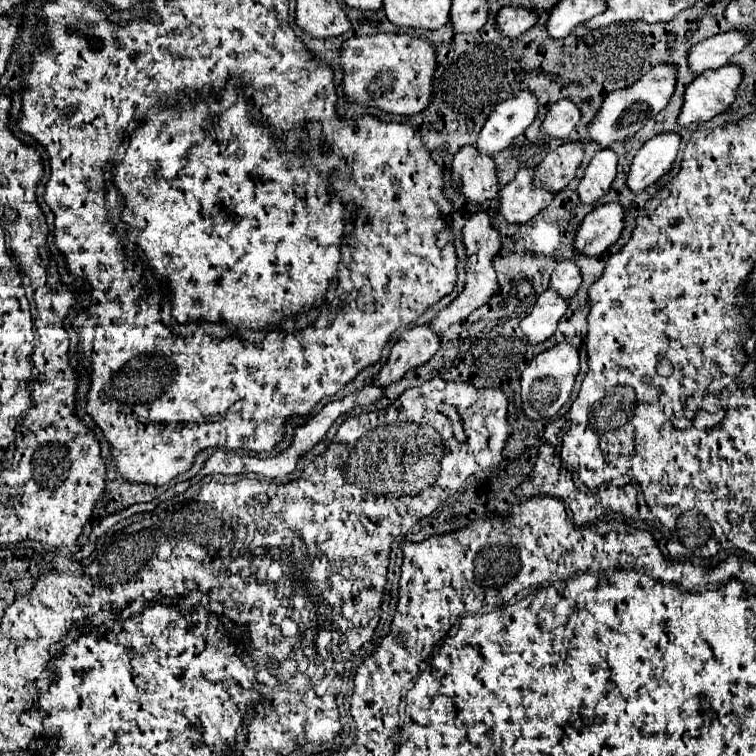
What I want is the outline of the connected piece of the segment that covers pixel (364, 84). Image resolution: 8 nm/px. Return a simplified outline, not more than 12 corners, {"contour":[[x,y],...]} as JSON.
{"contour":[[351,37],[347,103],[415,115],[437,67],[429,41]]}

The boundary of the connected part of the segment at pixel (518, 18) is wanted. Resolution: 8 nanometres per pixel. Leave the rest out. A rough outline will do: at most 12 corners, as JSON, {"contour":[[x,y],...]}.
{"contour":[[509,5],[495,23],[515,39],[537,23],[537,13]]}

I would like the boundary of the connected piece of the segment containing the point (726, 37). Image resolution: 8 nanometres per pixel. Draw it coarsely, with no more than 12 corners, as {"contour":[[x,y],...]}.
{"contour":[[745,31],[713,35],[689,51],[695,75],[719,69],[749,41]]}

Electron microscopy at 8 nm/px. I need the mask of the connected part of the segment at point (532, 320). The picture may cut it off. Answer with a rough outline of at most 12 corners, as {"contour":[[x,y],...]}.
{"contour":[[553,289],[541,293],[519,323],[531,345],[555,333],[567,301]]}

